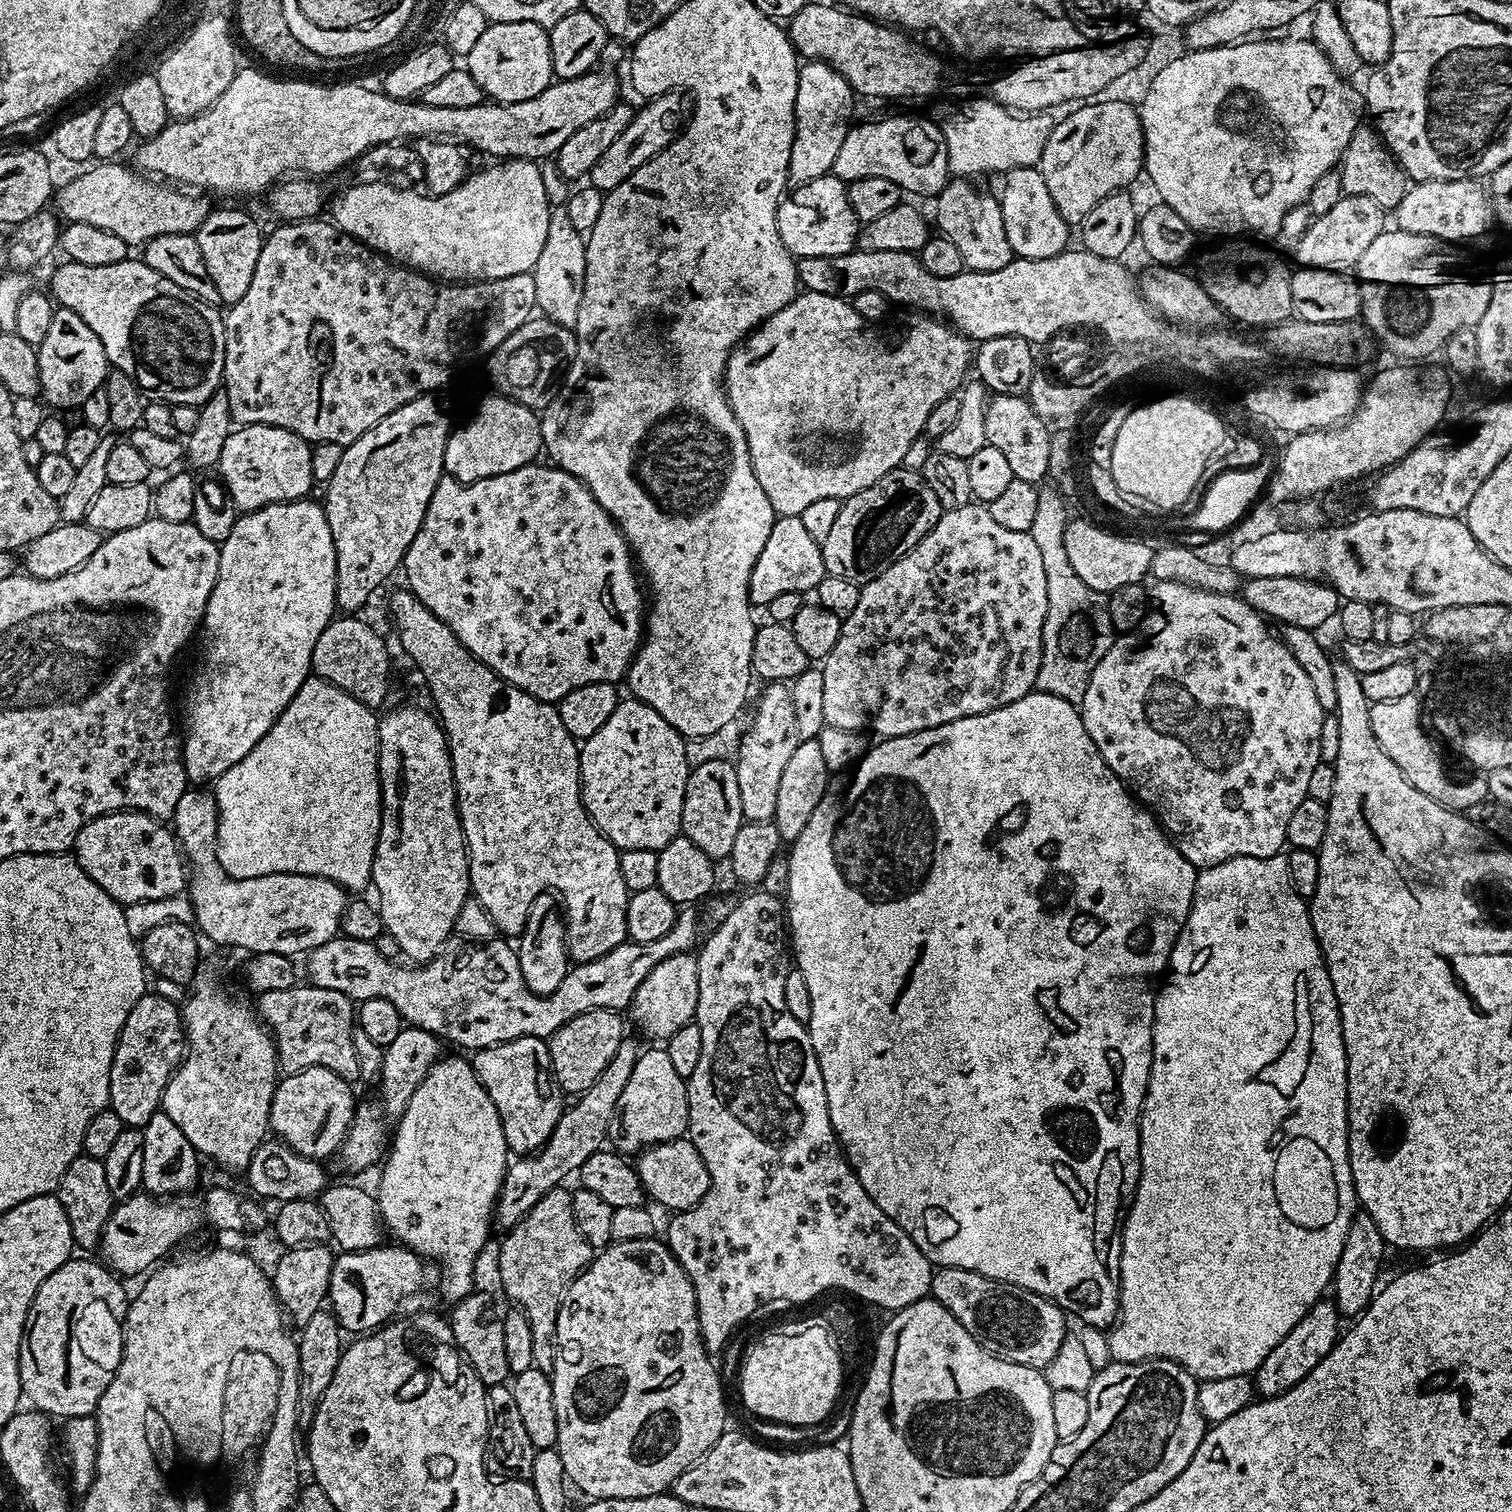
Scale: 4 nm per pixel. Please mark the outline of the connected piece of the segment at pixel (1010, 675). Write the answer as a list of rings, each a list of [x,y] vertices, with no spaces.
[[[980,502],[941,511],[938,522],[928,531],[926,538],[919,540],[906,555],[898,558],[898,562],[882,570],[878,578],[861,587],[858,607],[842,621],[838,642],[834,642],[834,650],[830,650],[830,654],[822,661],[824,723],[829,728],[855,732],[867,730],[869,733],[877,732],[877,737],[887,738],[914,734],[918,730],[942,726],[946,722],[954,722],[958,718],[974,714],[986,714],[1010,702],[1018,702],[1018,698],[1036,688],[1038,670],[1042,668],[1044,623],[1047,613],[1046,566],[1042,566],[1042,553],[1038,550],[1038,542],[1034,542],[1031,532],[1006,530],[1006,526],[999,524],[990,515],[990,510]]]

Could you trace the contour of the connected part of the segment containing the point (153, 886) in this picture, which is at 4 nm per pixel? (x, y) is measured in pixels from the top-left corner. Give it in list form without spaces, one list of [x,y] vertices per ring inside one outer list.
[[[107,812],[105,816],[86,822],[86,826],[82,826],[76,836],[74,858],[80,863],[84,873],[98,882],[98,886],[102,886],[102,890],[106,890],[106,894],[110,894],[110,898],[114,898],[122,906],[143,900],[178,896],[186,888],[186,857],[180,851],[180,841],[177,840],[175,831],[167,823],[157,820],[155,816],[147,816],[145,812]]]

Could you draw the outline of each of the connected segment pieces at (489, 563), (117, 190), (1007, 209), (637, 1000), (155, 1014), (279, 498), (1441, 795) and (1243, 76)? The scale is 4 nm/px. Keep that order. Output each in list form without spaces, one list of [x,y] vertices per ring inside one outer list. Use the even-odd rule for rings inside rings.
[[[533,462],[518,470],[510,470],[510,474],[498,474],[469,484],[455,480],[450,475],[441,478],[430,498],[430,506],[426,506],[426,518],[422,518],[422,526],[414,542],[410,542],[406,550],[402,573],[408,579],[407,587],[410,591],[439,620],[450,626],[458,642],[462,642],[462,646],[466,646],[466,650],[470,650],[474,658],[490,666],[490,670],[494,670],[494,674],[502,677],[507,684],[518,686],[518,690],[539,700],[558,702],[563,696],[570,694],[570,690],[578,690],[578,686],[590,686],[590,682],[619,685],[627,677],[628,668],[636,657],[636,650],[646,631],[646,596],[642,591],[642,580],[634,563],[632,549],[610,514],[606,514],[606,510],[598,506],[594,494],[590,494],[588,487],[574,478],[574,474],[540,463]]]
[[[93,163],[88,166],[93,168],[80,170],[85,172],[78,173],[69,184],[61,188],[59,185],[54,192],[54,208],[59,219],[69,224],[87,222],[89,226],[98,226],[101,230],[110,230],[110,234],[118,234],[118,238],[129,246],[143,246],[150,238],[162,234],[195,233],[208,217],[210,205],[207,195],[181,190],[171,183],[149,178],[135,167],[127,168],[120,163]]]
[[[1039,167],[1015,168],[1003,173],[1004,189],[998,192],[1002,206],[1002,222],[1006,222],[1006,238],[1010,238],[1013,253],[1022,260],[1037,260],[1038,258],[1054,258],[1069,247],[1068,232],[1070,226],[1058,214],[1058,206],[1054,206],[1054,198],[1050,198],[1050,189],[1046,186],[1046,178],[1042,178]]]
[[[679,952],[663,959],[658,966],[643,979],[642,985],[638,986],[634,998],[628,1007],[628,1018],[648,1038],[654,1038],[656,1042],[662,1042],[671,1037],[684,1025],[693,1023],[698,1002],[698,966],[696,956],[693,953]]]
[[[146,992],[135,1003],[133,1010],[127,1015],[123,1030],[116,1041],[114,1058],[110,1072],[109,1109],[118,1115],[125,1127],[142,1128],[159,1111],[163,1103],[164,1090],[169,1078],[179,1068],[184,1057],[186,1033],[183,1028],[183,1017],[177,1003],[168,1001],[155,992]]]
[[[246,424],[226,438],[218,465],[219,479],[228,489],[228,497],[241,513],[253,512],[271,504],[302,500],[314,487],[310,458],[313,445],[288,428],[269,424]]]
[[[1411,692],[1402,698],[1374,702],[1370,706],[1370,728],[1378,738],[1378,746],[1382,746],[1382,750],[1390,754],[1390,762],[1394,762],[1398,770],[1402,770],[1406,782],[1410,782],[1414,790],[1426,794],[1426,798],[1434,798],[1438,806],[1446,806],[1452,812],[1467,813],[1470,806],[1478,806],[1478,802],[1489,799],[1488,781],[1480,774],[1476,774],[1473,780],[1452,780],[1451,774],[1444,769],[1444,760],[1440,757],[1439,750],[1436,749],[1437,741],[1426,731],[1426,724],[1422,719],[1422,700],[1418,697],[1416,692]]]
[[[1245,38],[1237,43],[1219,45],[1216,48],[1210,49],[1198,49],[1196,51],[1185,51],[1182,55],[1174,60],[1170,66],[1163,67],[1157,74],[1151,83],[1150,90],[1147,91],[1147,95],[1144,101],[1138,106],[1140,114],[1140,121],[1142,122],[1142,130],[1144,131],[1144,167],[1143,171],[1148,172],[1148,176],[1152,179],[1152,184],[1156,187],[1156,192],[1161,201],[1170,206],[1170,209],[1174,210],[1179,217],[1184,218],[1186,222],[1197,233],[1203,234],[1203,232],[1213,232],[1216,236],[1240,236],[1243,232],[1256,232],[1260,228],[1260,232],[1264,236],[1275,237],[1279,233],[1282,226],[1282,220],[1286,216],[1286,212],[1292,210],[1294,207],[1303,205],[1307,201],[1310,190],[1314,190],[1314,182],[1318,182],[1318,178],[1322,178],[1322,174],[1333,171],[1339,165],[1340,156],[1346,150],[1346,146],[1350,142],[1350,138],[1354,134],[1354,130],[1361,127],[1362,120],[1360,120],[1360,112],[1365,111],[1366,105],[1364,98],[1359,87],[1351,88],[1347,84],[1345,77],[1341,73],[1337,72],[1335,66],[1326,58],[1326,54],[1317,46],[1316,41],[1311,38],[1305,38],[1305,40],[1256,40],[1260,38]]]

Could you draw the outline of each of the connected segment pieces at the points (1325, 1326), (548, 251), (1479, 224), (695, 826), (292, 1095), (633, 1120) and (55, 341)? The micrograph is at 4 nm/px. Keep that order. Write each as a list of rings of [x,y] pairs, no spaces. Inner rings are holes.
[[[1322,1298],[1314,1302],[1314,1306],[1306,1310],[1298,1326],[1294,1326],[1294,1330],[1290,1330],[1290,1334],[1286,1334],[1286,1338],[1282,1338],[1282,1342],[1278,1342],[1278,1346],[1274,1346],[1270,1354],[1266,1354],[1262,1366],[1256,1368],[1255,1391],[1261,1397],[1277,1396],[1290,1390],[1290,1386],[1298,1386],[1298,1382],[1302,1382],[1302,1378],[1306,1378],[1306,1374],[1310,1374],[1310,1370],[1314,1370],[1314,1366],[1318,1366],[1318,1362],[1326,1358],[1326,1354],[1330,1354],[1330,1350],[1342,1335],[1340,1323],[1342,1323],[1342,1317],[1336,1308],[1335,1300]]]
[[[553,207],[546,230],[546,246],[542,246],[542,254],[538,254],[538,262],[532,267],[531,273],[539,315],[563,328],[575,329],[578,322],[578,306],[582,306],[582,290],[586,282],[585,243],[581,232],[570,226],[570,218],[564,207]]]
[[[1479,179],[1470,180],[1417,180],[1402,194],[1402,202],[1394,210],[1395,227],[1402,232],[1433,236],[1436,240],[1451,242],[1453,245],[1463,245],[1463,240],[1480,240],[1491,228],[1494,228],[1492,202],[1490,192],[1484,188]]]
[[[731,759],[704,760],[697,768],[695,765],[689,771],[686,794],[682,802],[682,835],[690,838],[690,842],[694,842],[694,846],[698,846],[698,850],[702,850],[702,854],[706,854],[714,862],[724,862],[734,846],[734,834],[738,834],[745,822],[742,802],[738,795],[735,763]]]
[[[307,1068],[301,1072],[289,1072],[277,1083],[276,1093],[270,1106],[270,1128],[278,1139],[290,1146],[298,1154],[311,1160],[323,1161],[337,1151],[343,1144],[352,1115],[358,1103],[357,1097],[352,1097],[353,1085],[343,1080],[334,1070],[329,1068]]]
[[[652,1046],[649,1052],[641,1051],[637,1058],[630,1080],[622,1089],[614,1114],[610,1120],[608,1137],[611,1147],[621,1154],[639,1153],[652,1147],[653,1144],[665,1144],[668,1140],[681,1139],[688,1130],[688,1086],[685,1077],[674,1070],[670,1062],[670,1054],[663,1047]]]
[[[57,307],[46,338],[42,338],[36,348],[40,391],[45,405],[53,404],[56,410],[83,406],[94,390],[104,387],[104,379],[110,371],[108,352],[94,329],[92,324],[82,322],[79,312]]]

